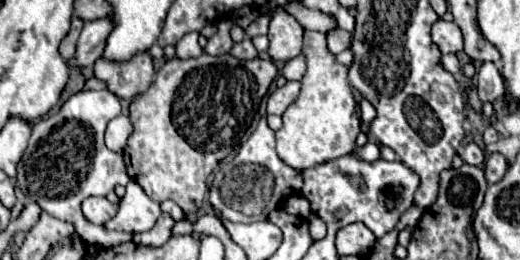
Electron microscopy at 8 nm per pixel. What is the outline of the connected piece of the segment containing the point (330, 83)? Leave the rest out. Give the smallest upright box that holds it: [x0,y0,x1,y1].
[275,31,361,171]

